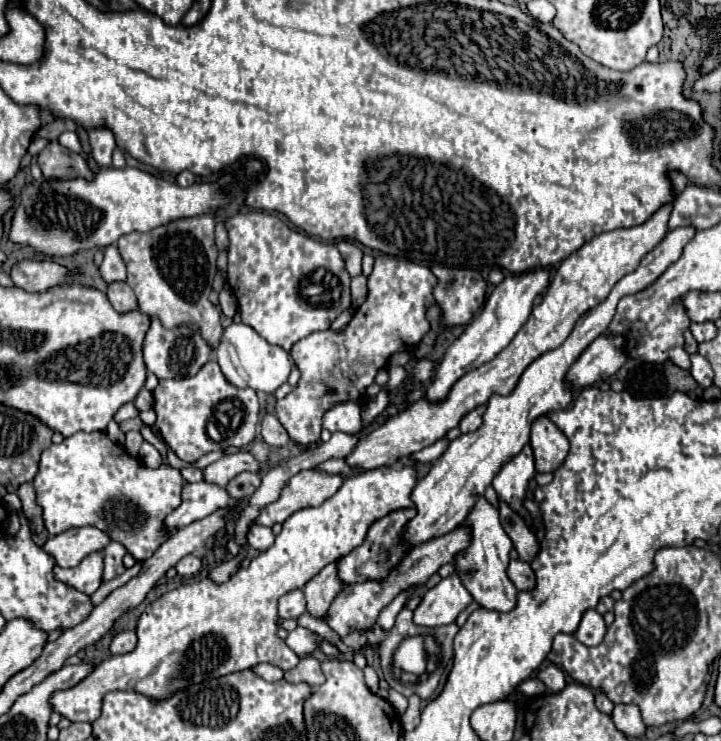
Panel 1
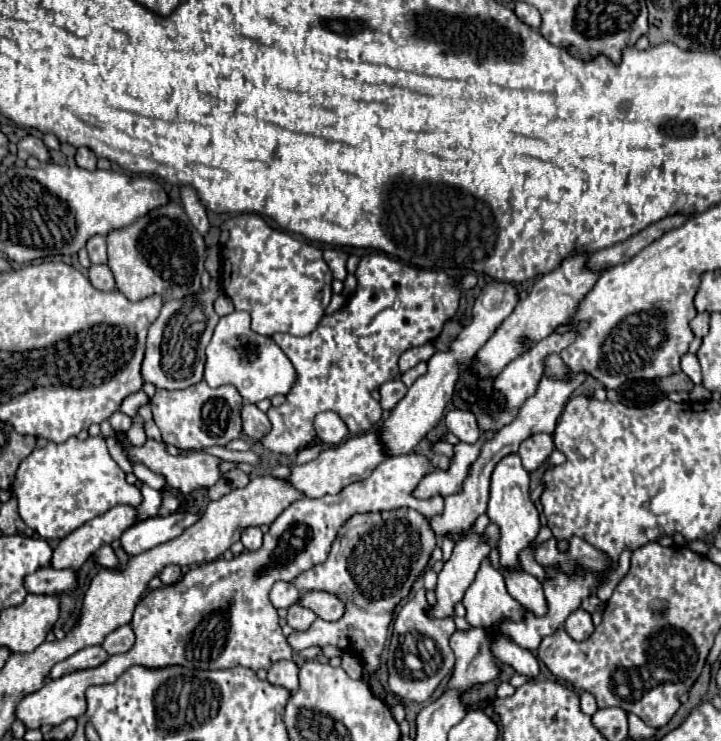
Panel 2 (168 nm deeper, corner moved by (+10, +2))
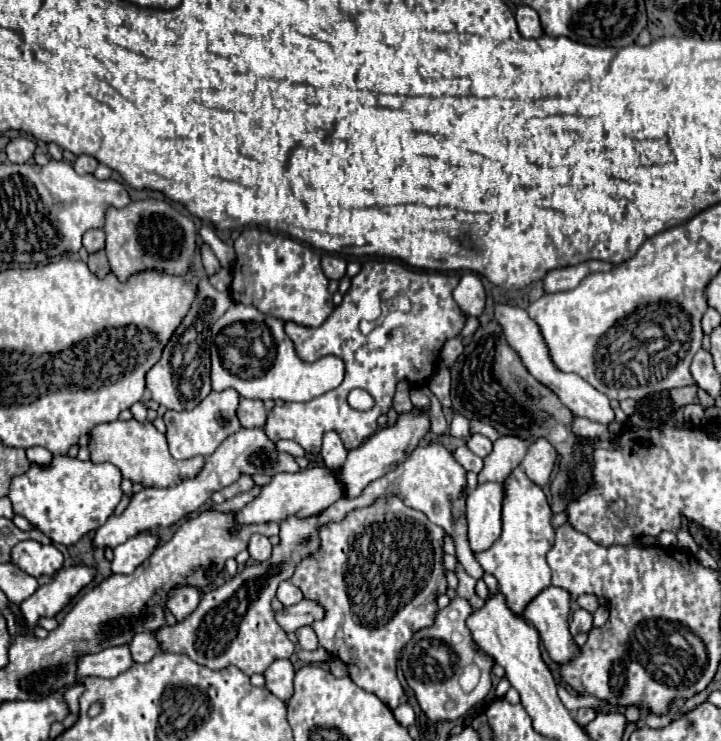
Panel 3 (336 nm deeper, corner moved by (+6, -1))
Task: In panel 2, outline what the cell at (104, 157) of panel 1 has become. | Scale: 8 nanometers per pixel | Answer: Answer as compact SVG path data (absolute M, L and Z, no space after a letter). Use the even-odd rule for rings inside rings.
M82 147L82 149L76 151L76 165L78 165L78 167L94 171L94 169L96 169L96 161L98 161L98 159L96 159L96 155L94 155L90 149Z

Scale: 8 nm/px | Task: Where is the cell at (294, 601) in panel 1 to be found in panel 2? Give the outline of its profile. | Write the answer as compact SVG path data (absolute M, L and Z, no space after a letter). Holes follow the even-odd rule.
M278 581L272 591L270 591L270 601L272 605L278 609L278 607L290 607L294 605L296 601L300 599L300 591L292 585L292 583L286 583L286 581Z

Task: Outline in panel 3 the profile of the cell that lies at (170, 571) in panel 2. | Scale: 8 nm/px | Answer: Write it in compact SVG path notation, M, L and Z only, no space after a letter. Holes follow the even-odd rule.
M178 586L168 592L166 606L176 616L176 620L184 620L184 616L188 616L188 612L192 612L198 602L200 602L200 592L196 588Z

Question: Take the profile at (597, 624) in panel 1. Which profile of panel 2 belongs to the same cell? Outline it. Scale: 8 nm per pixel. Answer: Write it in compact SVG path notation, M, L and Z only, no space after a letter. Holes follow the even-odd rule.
M576 609L564 623L564 629L566 633L576 639L576 641L584 641L592 635L594 631L594 625L592 625L592 617L590 613L586 613L584 609Z

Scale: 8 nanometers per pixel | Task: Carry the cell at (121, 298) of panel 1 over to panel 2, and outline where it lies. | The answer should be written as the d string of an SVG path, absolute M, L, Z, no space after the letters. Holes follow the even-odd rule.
M90 265L88 279L96 289L102 289L102 291L116 289L116 283L114 283L114 277L112 277L112 271L108 269L108 265Z

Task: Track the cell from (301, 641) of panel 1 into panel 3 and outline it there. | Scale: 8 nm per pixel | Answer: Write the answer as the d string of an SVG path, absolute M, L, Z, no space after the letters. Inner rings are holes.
M384 498L368 508L352 510L338 524L328 524L320 532L320 538L322 552L302 560L290 582L302 590L304 598L316 600L326 608L326 616L312 624L318 634L318 644L348 666L350 678L360 688L376 694L390 708L396 708L406 702L406 694L396 676L396 660L412 634L432 624L438 612L436 596L446 592L446 578L440 576L444 530L422 512L404 506L400 498Z

